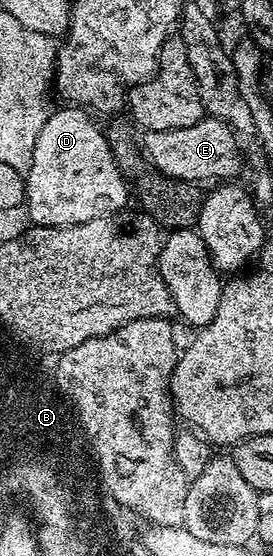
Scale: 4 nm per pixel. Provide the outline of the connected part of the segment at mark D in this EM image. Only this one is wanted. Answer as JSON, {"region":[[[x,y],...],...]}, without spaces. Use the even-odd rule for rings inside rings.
{"region":[[[60,106],[51,113],[48,121],[40,127],[38,142],[35,143],[36,162],[32,170],[31,203],[32,214],[44,223],[60,225],[81,224],[94,218],[114,216],[125,211],[127,200],[130,200],[130,188],[124,175],[114,162],[114,154],[108,145],[108,138],[103,127],[99,128],[93,117],[79,106]]]}

